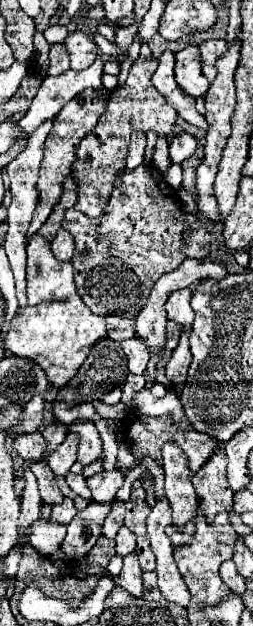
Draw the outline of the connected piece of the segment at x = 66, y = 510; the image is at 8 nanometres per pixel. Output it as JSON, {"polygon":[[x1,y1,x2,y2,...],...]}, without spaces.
{"polygon":[[67,497,63,499,63,503,59,505,51,505,51,519,53,521,59,521,59,523,71,523,71,519,77,515,77,509,75,509,75,503,69,501]]}

